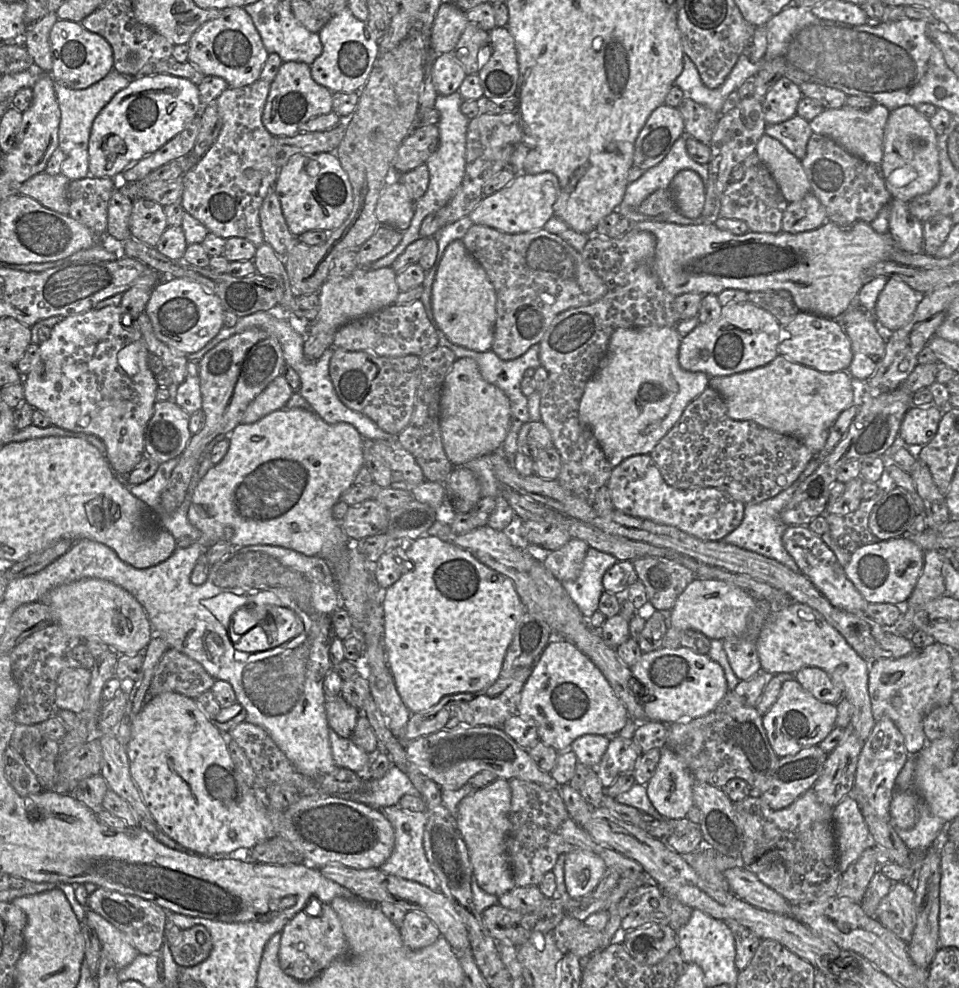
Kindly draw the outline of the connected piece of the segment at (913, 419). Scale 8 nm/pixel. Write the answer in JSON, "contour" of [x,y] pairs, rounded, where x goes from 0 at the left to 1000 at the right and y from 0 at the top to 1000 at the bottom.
{"contour":[[[973,409],[960,412],[951,411],[940,428],[938,444],[952,454],[964,452],[976,440],[982,416]]]}

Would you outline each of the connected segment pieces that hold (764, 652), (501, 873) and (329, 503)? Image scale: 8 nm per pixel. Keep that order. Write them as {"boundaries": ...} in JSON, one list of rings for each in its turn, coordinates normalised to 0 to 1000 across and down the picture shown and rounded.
{"boundaries":[[[[832,609],[815,614],[800,628],[788,652],[795,681],[829,682],[839,675],[859,678],[870,693],[878,698],[879,706],[889,716],[889,741],[900,751],[904,749],[913,732],[905,698],[907,671],[900,667],[854,619]]],[[[517,788],[509,796],[495,800],[482,809],[475,824],[478,838],[489,861],[494,888],[505,902],[517,907],[538,898],[528,857],[532,840],[533,809],[531,790]]],[[[294,413],[272,423],[266,428],[250,428],[238,440],[239,454],[234,464],[222,471],[217,478],[206,486],[200,501],[199,509],[196,515],[196,526],[204,533],[211,541],[213,541],[219,551],[228,548],[236,548],[244,555],[261,553],[267,551],[287,552],[308,557],[320,563],[333,563],[341,568],[348,580],[351,590],[353,602],[356,605],[356,613],[358,613],[364,620],[368,631],[368,641],[370,640],[379,649],[380,656],[384,652],[395,652],[401,644],[400,637],[400,615],[398,611],[398,600],[391,582],[389,581],[389,572],[385,572],[369,556],[368,548],[365,548],[360,541],[356,528],[352,528],[347,523],[347,513],[355,507],[356,501],[363,496],[370,486],[370,483],[376,473],[380,472],[380,464],[377,456],[377,444],[373,435],[362,427],[353,427],[349,429],[340,428],[327,416],[318,415],[315,413],[298,414]]]]}

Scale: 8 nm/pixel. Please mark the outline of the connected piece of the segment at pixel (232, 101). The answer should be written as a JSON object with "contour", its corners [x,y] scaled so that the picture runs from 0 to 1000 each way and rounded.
{"contour":[[[269,80],[254,88],[239,88],[224,101],[231,128],[220,150],[190,178],[192,213],[209,224],[219,236],[234,242],[250,240],[267,250],[276,245],[271,225],[271,211],[279,194],[286,191],[292,170],[281,158],[286,138],[276,130],[273,116],[283,84]]]}

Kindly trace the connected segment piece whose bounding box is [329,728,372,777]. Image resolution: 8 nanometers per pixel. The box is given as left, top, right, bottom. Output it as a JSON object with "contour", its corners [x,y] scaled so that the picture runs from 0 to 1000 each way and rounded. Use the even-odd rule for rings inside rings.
{"contour":[[[347,738],[343,739],[346,765],[350,775],[365,778],[374,784],[383,785],[388,766],[365,747],[357,747]]]}

